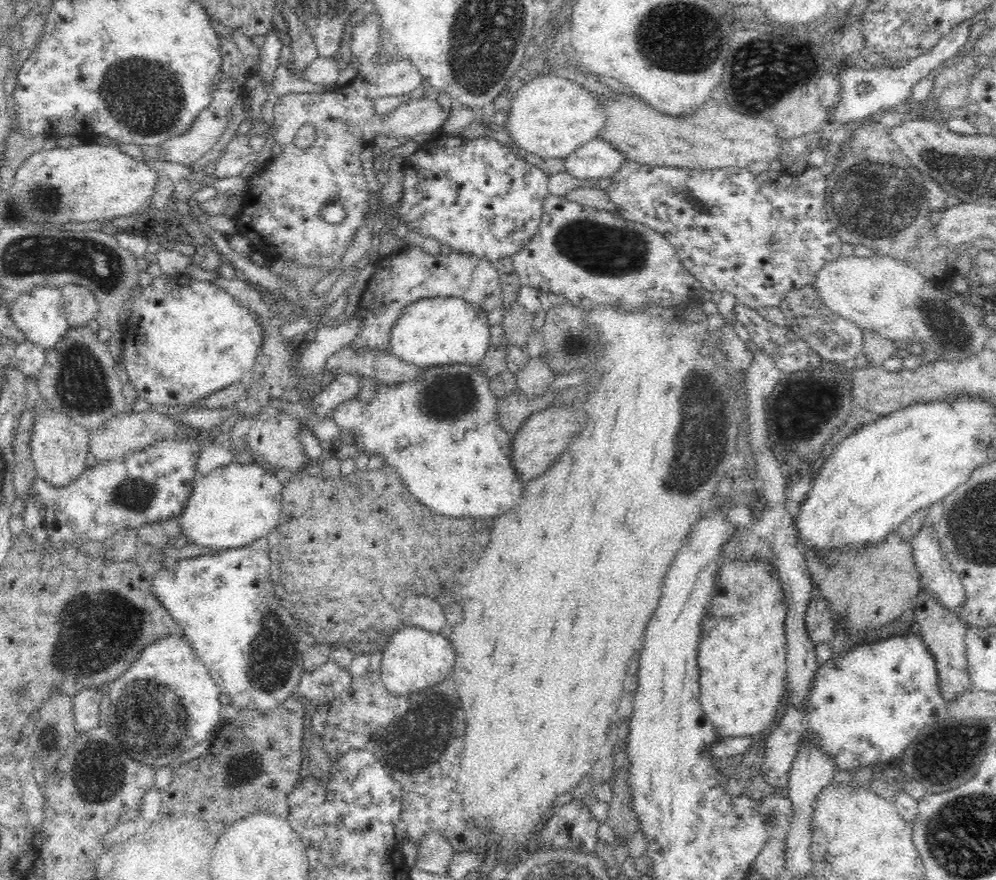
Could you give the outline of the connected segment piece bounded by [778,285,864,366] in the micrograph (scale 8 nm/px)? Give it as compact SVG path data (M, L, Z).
M806 285L788 291L778 307L785 316L787 326L794 334L805 340L814 352L817 352L824 360L840 364L840 366L850 365L853 359L863 351L864 330L856 323L832 312L819 298L818 291L813 285Z

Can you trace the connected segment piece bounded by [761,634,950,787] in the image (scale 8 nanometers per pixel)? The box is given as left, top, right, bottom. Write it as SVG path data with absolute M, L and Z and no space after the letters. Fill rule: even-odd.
M894 635L884 640L856 645L842 652L840 657L832 657L820 665L804 708L795 712L789 709L778 726L770 730L771 733L765 738L765 760L761 765L761 774L772 787L787 786L789 772L800 743L814 743L827 752L836 763L837 772L852 771L858 767L874 768L877 764L898 766L900 756L904 754L908 744L916 740L920 730L944 718L950 719L950 715L947 713L947 702L941 695L935 658L921 636Z

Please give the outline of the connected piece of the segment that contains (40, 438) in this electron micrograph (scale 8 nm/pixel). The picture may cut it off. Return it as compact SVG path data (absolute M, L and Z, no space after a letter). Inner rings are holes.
M43 398L30 404L29 409L36 415L31 430L30 447L37 477L57 488L78 480L92 462L89 453L90 431L74 422L72 417L49 410Z

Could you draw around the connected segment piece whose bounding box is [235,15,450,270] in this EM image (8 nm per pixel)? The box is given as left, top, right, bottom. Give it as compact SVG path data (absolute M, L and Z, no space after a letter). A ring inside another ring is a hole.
M376 16L370 19L370 22L366 20L366 18L362 18L357 24L352 28L352 32L350 32L350 52L352 58L355 58L359 62L358 72L357 75L345 85L340 85L335 87L335 89L331 92L322 92L322 94L286 94L285 96L278 97L277 101L274 106L274 114L275 120L273 122L273 137L274 142L278 142L281 146L280 154L273 157L270 161L264 164L261 168L257 168L251 178L249 179L249 186L248 192L242 196L241 200L241 211L239 215L236 217L235 225L237 226L237 230L239 235L248 238L250 242L253 257L256 261L260 261L263 264L267 265L272 259L276 258L289 258L292 262L299 264L300 266L326 266L328 270L334 270L334 267L330 268L329 266L337 266L340 264L342 260L342 256L344 256L344 252L346 249L350 248L353 244L355 235L357 234L357 230L365 223L365 216L366 213L369 212L369 193L368 193L368 186L366 185L366 179L364 173L362 173L362 168L364 166L364 157L369 151L369 147L371 142L378 138L378 136L390 136L390 137L400 137L400 136L418 136L418 134L434 134L436 131L442 128L442 125L446 122L446 119L449 117L450 110L444 111L438 100L433 97L426 97L421 93L421 87L424 85L423 76L420 74L420 71L408 61L406 58L396 58L394 56L387 56L387 53L382 53L380 50L380 44L383 40L380 37L382 34L382 21L377 20ZM397 96L409 96L409 100L402 102L395 110L392 112L380 115L375 112L374 100L382 97L397 97ZM303 124L305 125L313 125L315 128L315 141L312 143L311 147L307 149L298 149L296 145L294 145L294 135L298 132L298 129ZM332 196L336 196L341 200L341 205L345 208L346 211L346 218L341 223L332 224L326 222L322 215L320 215L320 210L330 202L330 198Z

